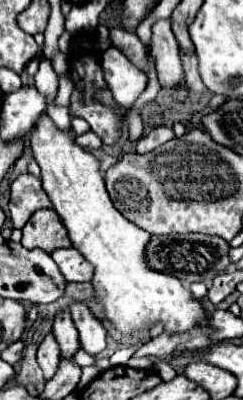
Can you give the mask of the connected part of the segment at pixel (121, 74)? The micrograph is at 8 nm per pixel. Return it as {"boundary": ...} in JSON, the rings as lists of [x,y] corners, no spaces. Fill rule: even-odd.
{"boundary":[[[110,46],[100,54],[100,66],[116,102],[130,110],[146,88],[146,74],[140,72],[116,46]]]}

